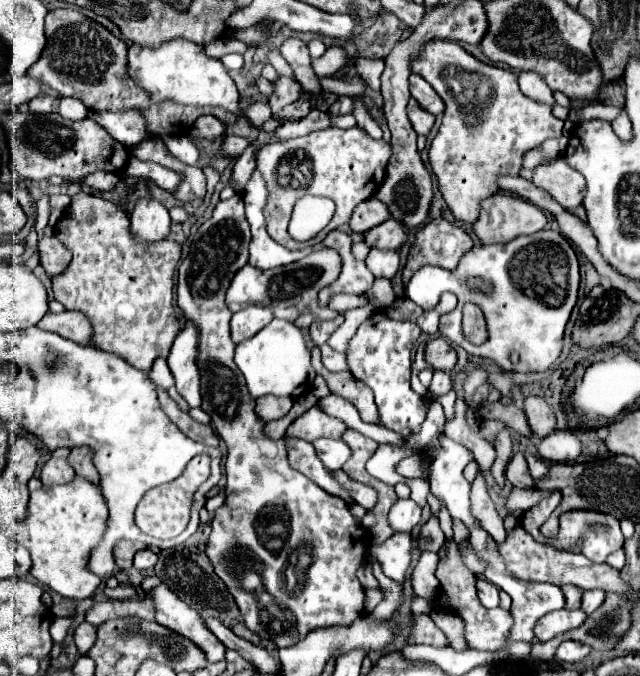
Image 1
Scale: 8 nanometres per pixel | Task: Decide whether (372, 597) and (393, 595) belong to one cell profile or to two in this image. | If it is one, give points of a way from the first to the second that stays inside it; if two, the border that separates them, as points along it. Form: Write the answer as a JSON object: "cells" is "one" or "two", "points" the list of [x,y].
{"cells":"two","points":[[373,613],[374,608],[384,599],[384,594],[382,594],[382,590],[379,587]]}

